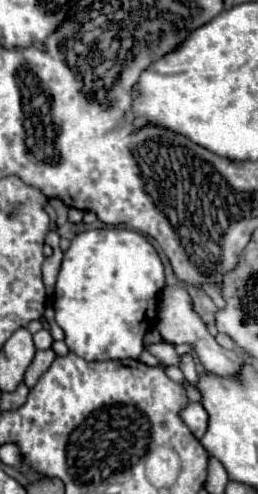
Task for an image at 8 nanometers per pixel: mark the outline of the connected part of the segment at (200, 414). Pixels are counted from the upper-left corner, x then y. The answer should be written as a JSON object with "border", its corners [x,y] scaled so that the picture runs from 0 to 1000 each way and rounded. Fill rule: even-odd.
{"border":[[[733,816],[725,828],[702,832],[702,844],[717,852],[717,860],[740,868],[740,877],[779,889],[802,872],[802,860],[810,860],[810,840],[802,832],[787,828],[779,816]]]}

